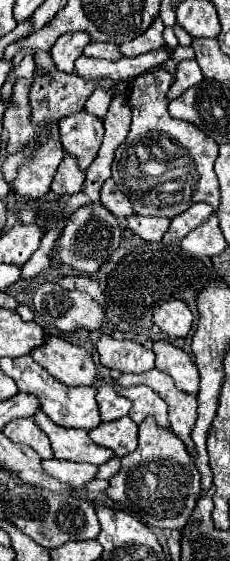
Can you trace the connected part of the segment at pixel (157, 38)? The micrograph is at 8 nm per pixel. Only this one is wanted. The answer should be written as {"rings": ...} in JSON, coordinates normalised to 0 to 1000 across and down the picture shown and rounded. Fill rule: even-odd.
{"rings":[[[678,30],[652,45],[652,52],[635,52],[617,62],[600,62],[591,70],[522,80],[530,87],[530,98],[548,102],[591,102],[591,98],[617,98],[617,94],[643,94],[643,91],[670,91],[687,84],[713,80],[713,45],[704,45],[704,34]]]}

